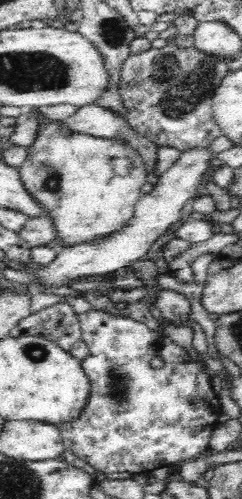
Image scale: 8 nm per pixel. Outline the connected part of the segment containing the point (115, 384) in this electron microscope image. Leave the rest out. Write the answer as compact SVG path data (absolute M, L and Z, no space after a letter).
M89 311L78 315L78 322L81 340L89 348L82 367L92 381L92 396L78 420L57 426L65 450L91 464L96 471L153 474L161 473L174 462L191 460L210 447L213 431L223 418L219 394L214 392L209 375L191 361L182 347L130 317Z

